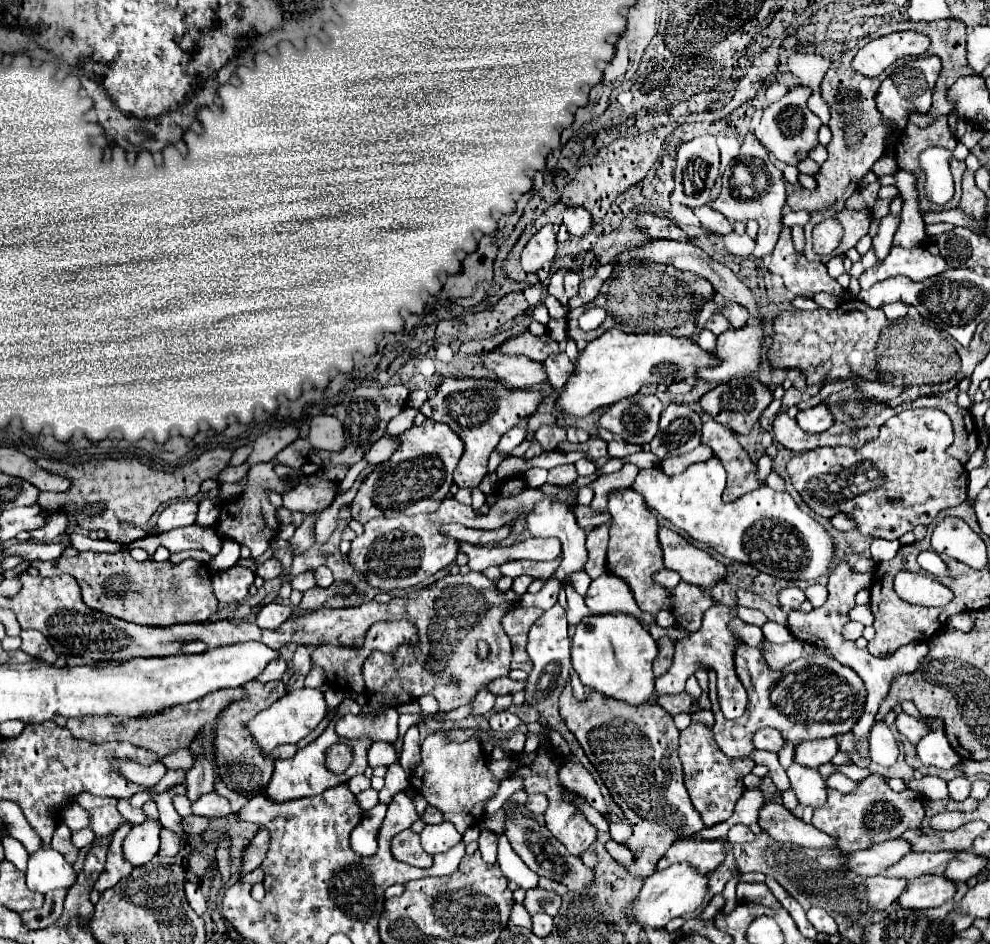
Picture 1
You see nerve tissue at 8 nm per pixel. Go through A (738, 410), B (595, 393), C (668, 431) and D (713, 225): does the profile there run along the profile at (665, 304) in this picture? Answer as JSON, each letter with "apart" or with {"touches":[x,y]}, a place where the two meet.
{"A":"apart","B":{"touches":[624,332]},"C":"apart","D":"apart"}

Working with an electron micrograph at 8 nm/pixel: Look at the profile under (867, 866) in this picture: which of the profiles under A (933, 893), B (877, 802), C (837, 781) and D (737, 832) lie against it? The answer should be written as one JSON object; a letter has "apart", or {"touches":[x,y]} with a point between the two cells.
{"A":"apart","B":{"touches":[872,845]},"C":"apart","D":"apart"}

